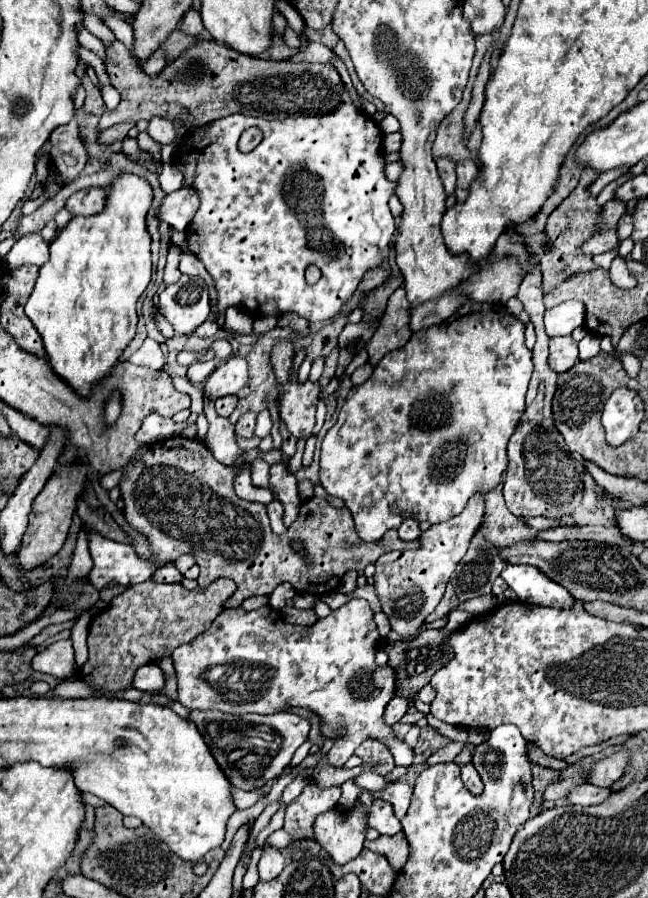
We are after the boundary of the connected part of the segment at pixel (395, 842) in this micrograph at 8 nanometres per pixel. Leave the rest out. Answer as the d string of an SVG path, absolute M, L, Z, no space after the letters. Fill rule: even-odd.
M397 833L397 835L391 835L391 837L381 835L381 837L375 839L375 841L365 841L365 849L375 851L375 853L381 853L383 857L387 857L389 865L391 865L395 871L405 865L407 853L409 853L407 839L405 839L403 833Z

